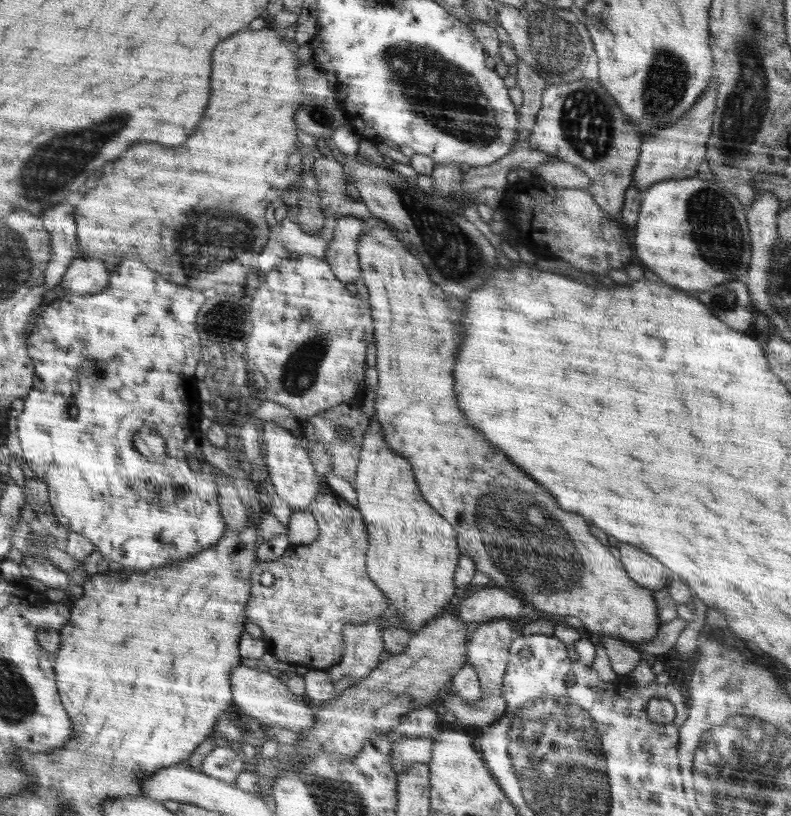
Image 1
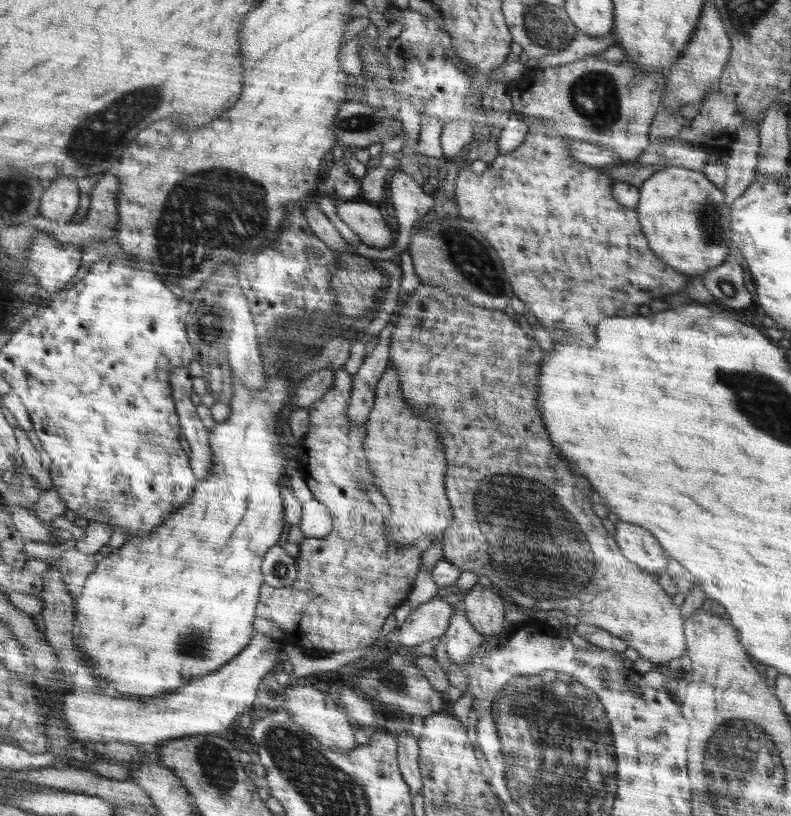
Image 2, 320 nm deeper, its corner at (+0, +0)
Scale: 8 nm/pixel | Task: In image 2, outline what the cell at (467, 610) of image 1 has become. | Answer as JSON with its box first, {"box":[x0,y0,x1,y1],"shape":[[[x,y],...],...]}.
{"box":[397,594,455,647],"shape":[[[440,594],[420,603],[398,628],[397,641],[402,646],[414,647],[427,640],[442,639],[455,610]]]}

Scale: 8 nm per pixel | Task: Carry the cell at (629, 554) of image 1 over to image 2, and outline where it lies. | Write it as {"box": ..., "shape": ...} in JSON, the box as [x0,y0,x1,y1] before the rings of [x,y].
{"box":[614,522,669,575],"shape":[[[618,522],[614,537],[621,553],[646,572],[658,575],[667,568],[669,558],[648,530],[628,522]]]}

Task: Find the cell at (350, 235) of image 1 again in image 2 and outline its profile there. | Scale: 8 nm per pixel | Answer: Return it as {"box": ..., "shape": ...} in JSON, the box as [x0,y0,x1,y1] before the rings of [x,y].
{"box":[339,199,392,249],"shape":[[[362,199],[339,202],[340,220],[358,235],[360,241],[373,249],[386,249],[392,244],[392,232],[378,208],[364,204]]]}

